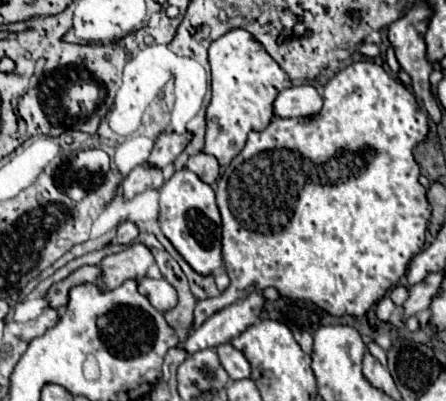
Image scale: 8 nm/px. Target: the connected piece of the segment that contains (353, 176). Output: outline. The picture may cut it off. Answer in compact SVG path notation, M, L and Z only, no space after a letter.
M360 60L348 66L348 70L338 72L334 78L328 80L324 86L324 108L314 118L280 118L274 116L270 124L256 132L252 130L248 134L244 150L224 168L220 182L216 184L216 202L222 214L222 256L226 264L226 272L230 276L230 286L226 292L222 292L218 298L200 300L194 308L194 322L188 332L198 328L206 318L210 318L214 312L234 304L238 298L246 296L252 290L264 290L268 286L274 286L280 290L282 296L292 300L310 300L328 314L342 316L362 316L368 312L368 308L384 298L384 294L398 284L398 280L406 274L406 268L410 260L422 250L424 238L426 238L426 226L428 226L428 200L426 190L418 182L420 170L412 156L412 150L418 142L422 142L428 136L428 114L422 110L416 96L398 80L394 80L382 66L378 66L374 60Z

